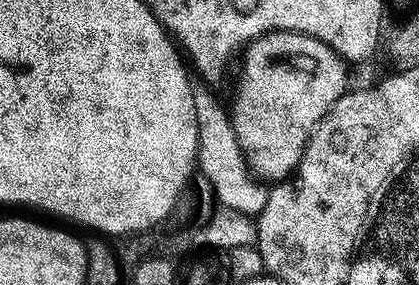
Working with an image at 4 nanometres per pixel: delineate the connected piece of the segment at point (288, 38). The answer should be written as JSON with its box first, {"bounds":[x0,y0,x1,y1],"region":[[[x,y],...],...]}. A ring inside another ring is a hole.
{"bounds":[227,30,347,184],"region":[[[275,30],[272,34],[262,34],[261,37],[254,38],[244,47],[244,54],[245,59],[241,62],[241,79],[238,80],[237,91],[233,94],[233,106],[231,102],[227,111],[239,148],[245,157],[245,165],[258,179],[276,184],[288,179],[296,171],[314,128],[347,92],[347,62],[319,39],[306,34],[295,34],[292,30]]]}

